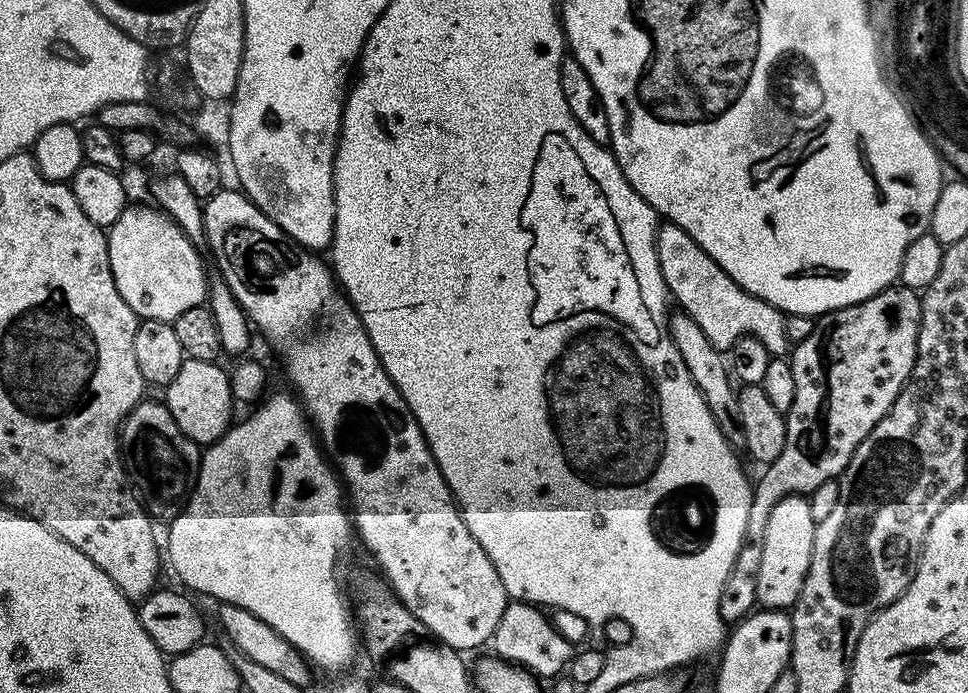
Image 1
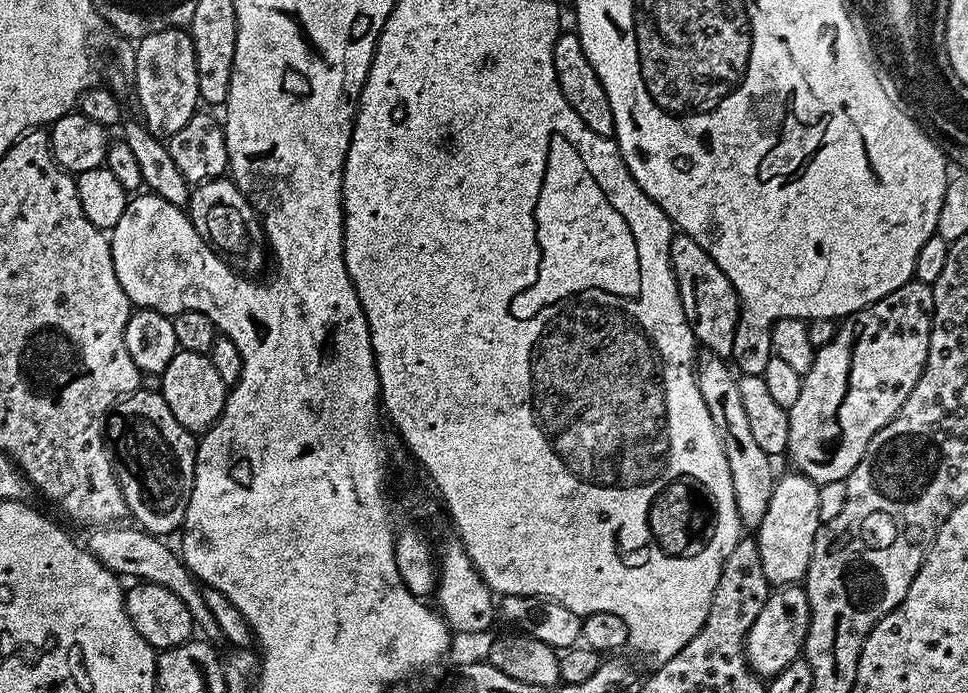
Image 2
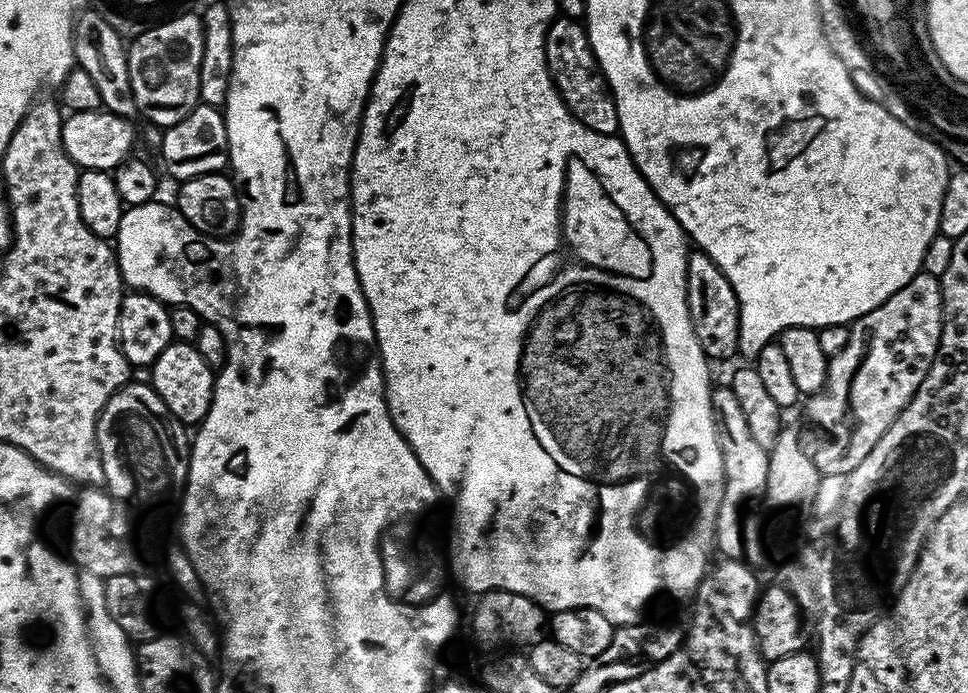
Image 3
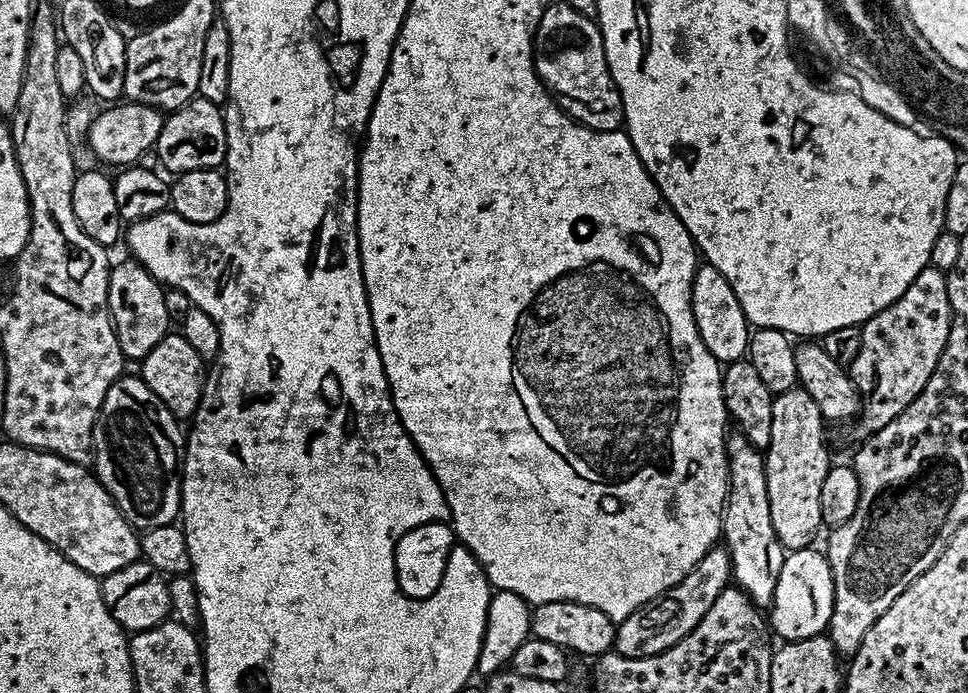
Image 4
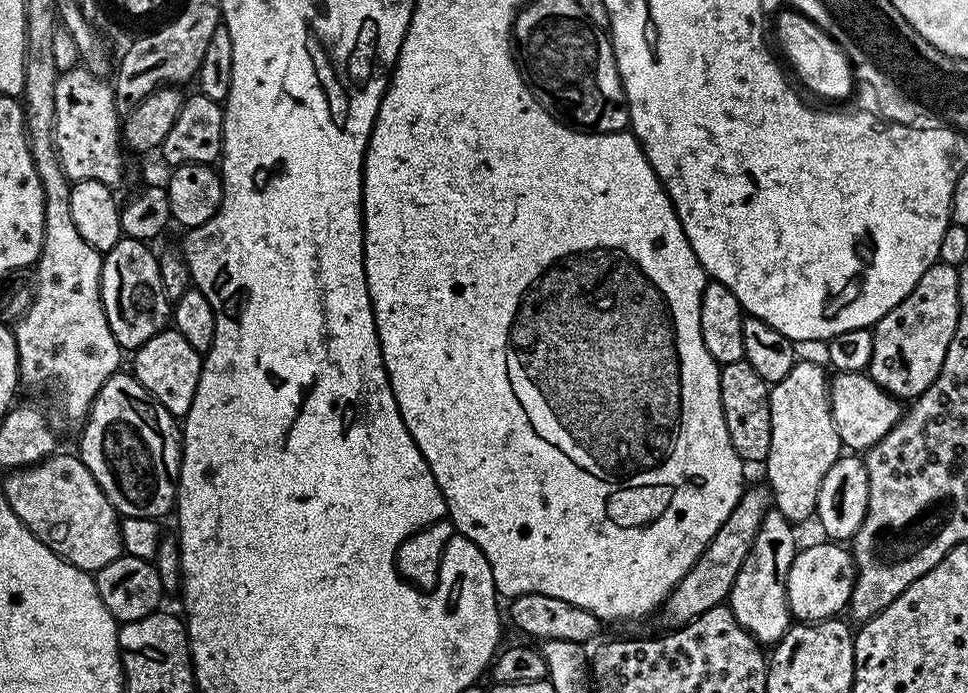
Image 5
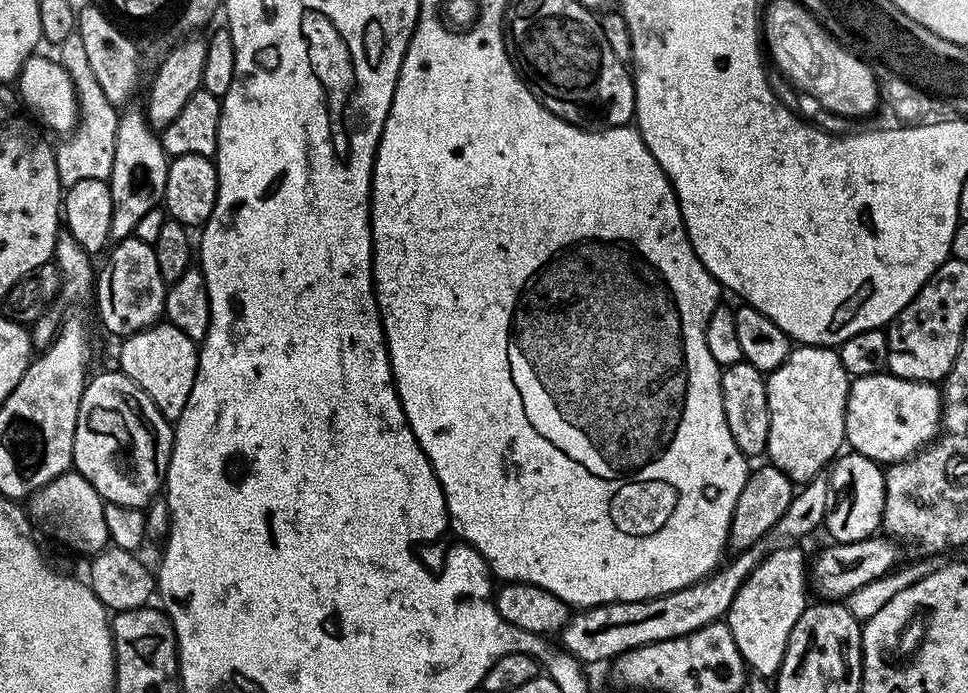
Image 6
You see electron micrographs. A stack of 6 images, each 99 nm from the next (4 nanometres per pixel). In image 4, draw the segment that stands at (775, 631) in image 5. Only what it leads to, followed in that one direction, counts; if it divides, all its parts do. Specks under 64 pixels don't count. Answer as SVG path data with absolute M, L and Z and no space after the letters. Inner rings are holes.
M738 430L727 437L728 450L728 499L724 502L722 540L732 561L735 587L741 588L757 608L764 610L774 598L774 586L778 586L778 574L782 574L782 562L786 546L774 530L774 518L770 514L770 498L766 490L765 453L756 448Z

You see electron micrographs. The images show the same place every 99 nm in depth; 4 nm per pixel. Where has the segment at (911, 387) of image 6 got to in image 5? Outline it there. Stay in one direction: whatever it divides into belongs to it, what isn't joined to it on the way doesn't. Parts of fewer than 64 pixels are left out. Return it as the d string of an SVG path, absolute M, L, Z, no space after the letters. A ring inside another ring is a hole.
M867 371L836 372L828 385L828 397L841 445L856 454L867 453L881 438L890 434L902 415L901 401L874 383Z

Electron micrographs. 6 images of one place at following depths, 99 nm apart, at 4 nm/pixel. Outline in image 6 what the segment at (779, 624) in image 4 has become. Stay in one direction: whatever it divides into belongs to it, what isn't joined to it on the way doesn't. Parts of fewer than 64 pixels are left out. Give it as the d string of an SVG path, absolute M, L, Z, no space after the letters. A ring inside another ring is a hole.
M884 534L849 544L833 543L816 561L810 564L810 588L817 597L828 602L840 602L852 596L862 586L883 581L901 563L901 545Z

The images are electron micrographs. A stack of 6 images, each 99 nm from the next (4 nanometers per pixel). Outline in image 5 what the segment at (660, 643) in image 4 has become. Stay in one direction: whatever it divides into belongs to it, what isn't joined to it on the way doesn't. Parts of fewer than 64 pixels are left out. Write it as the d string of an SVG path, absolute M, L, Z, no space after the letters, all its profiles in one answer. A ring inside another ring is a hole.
M749 485L745 489L729 518L707 544L706 550L695 560L694 566L687 571L687 574L679 580L671 594L665 597L660 608L665 627L677 628L688 624L706 610L723 603L731 595L734 579L742 568L742 562L749 556L762 518L766 512L771 511L772 505L772 491L767 485Z

